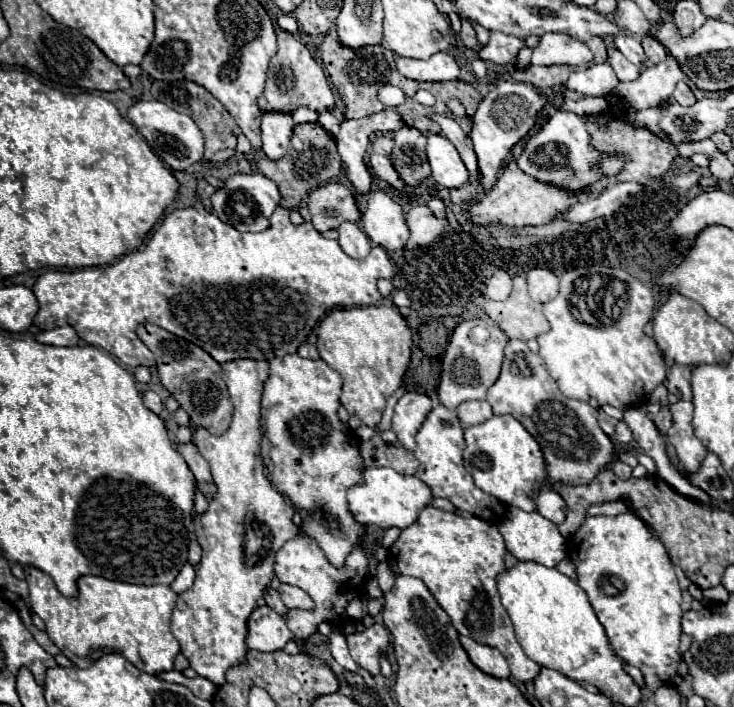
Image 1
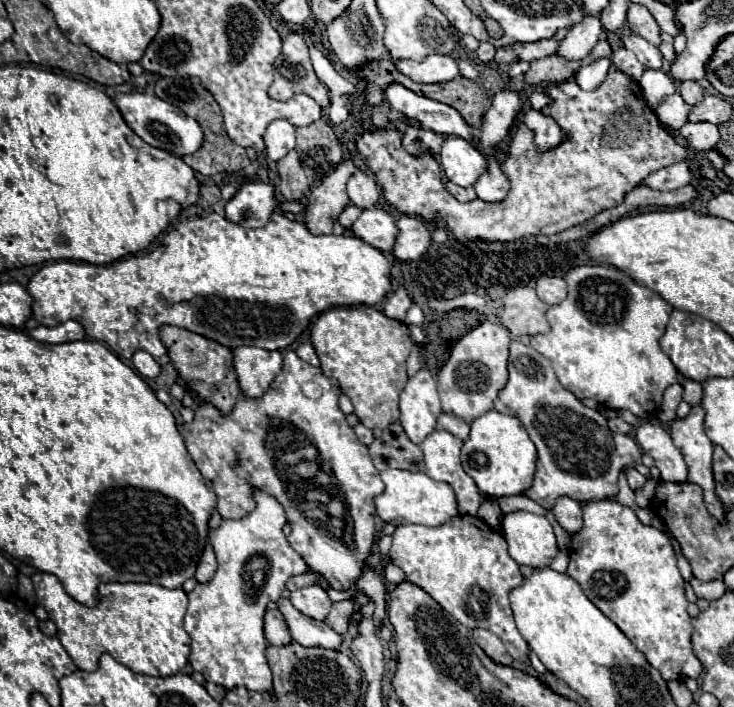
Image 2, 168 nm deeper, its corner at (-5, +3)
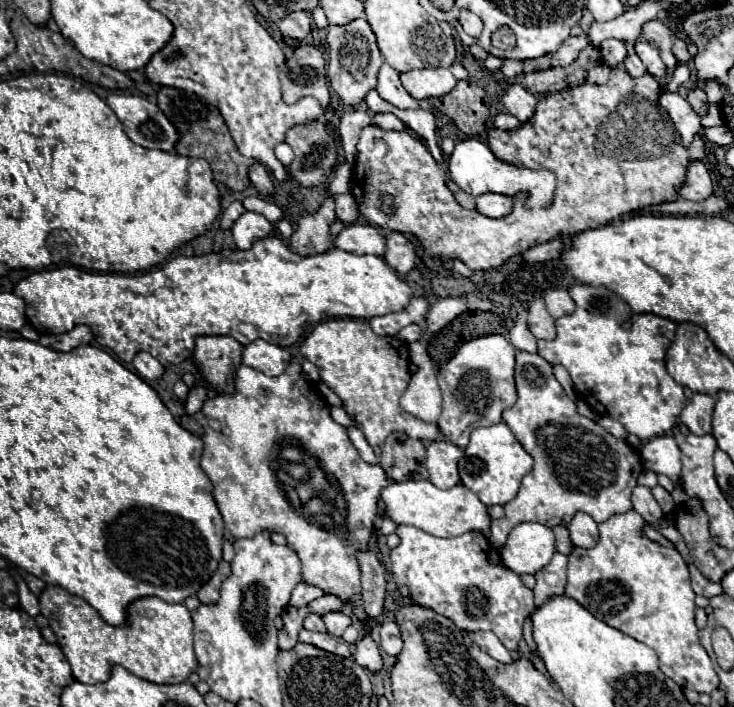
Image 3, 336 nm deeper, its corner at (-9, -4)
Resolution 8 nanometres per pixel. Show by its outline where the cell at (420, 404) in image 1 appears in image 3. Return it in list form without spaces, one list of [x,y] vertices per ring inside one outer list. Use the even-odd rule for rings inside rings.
[[[410,343],[410,357],[412,363],[420,369],[412,375],[408,389],[400,397],[400,407],[410,415],[426,421],[436,423],[442,411],[442,393],[436,381],[436,373],[430,361],[430,355],[422,343]]]

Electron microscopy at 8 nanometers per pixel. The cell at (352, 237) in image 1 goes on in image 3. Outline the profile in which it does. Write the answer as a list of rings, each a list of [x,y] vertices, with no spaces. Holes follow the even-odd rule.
[[[336,195],[336,217],[344,223],[344,225],[352,225],[360,219],[360,211],[358,211],[358,203],[352,195]]]

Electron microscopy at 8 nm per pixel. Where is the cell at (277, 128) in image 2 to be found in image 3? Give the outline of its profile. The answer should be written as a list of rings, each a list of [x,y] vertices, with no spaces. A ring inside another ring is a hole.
[[[284,141],[276,145],[276,151],[274,151],[274,153],[276,153],[276,157],[280,159],[280,163],[282,163],[284,167],[288,167],[288,165],[292,163],[292,159],[294,159],[294,153],[292,153],[292,149],[290,149],[290,147],[288,147]]]

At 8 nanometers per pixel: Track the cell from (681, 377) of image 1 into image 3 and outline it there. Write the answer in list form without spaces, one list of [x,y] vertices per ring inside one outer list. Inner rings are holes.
[[[694,393],[694,397],[688,401],[688,405],[682,409],[680,421],[688,425],[688,429],[696,435],[704,435],[712,431],[710,419],[716,399],[706,393]]]

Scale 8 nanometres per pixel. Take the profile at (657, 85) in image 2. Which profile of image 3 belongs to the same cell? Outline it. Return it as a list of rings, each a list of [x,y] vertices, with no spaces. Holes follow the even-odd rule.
[[[679,63],[675,68],[674,75],[668,83],[666,83],[666,87],[664,87],[664,91],[672,91],[672,93],[676,93],[678,88],[686,83],[690,77],[690,69],[687,64]]]

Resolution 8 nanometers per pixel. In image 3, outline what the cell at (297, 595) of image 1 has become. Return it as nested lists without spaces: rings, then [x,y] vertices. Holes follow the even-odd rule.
[[[310,613],[310,615],[304,619],[304,629],[310,629],[310,631],[322,631],[322,633],[326,631],[322,617],[316,615],[316,613]]]

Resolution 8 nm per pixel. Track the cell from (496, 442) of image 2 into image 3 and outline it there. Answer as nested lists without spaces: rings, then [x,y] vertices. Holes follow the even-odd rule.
[[[502,421],[490,427],[478,427],[470,435],[470,443],[460,459],[462,483],[478,495],[484,505],[506,505],[520,489],[522,477],[532,469],[534,459],[518,443],[510,427]]]

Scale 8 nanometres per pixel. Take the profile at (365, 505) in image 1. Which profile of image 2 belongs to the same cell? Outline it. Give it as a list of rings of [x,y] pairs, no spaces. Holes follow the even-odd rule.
[[[384,470],[380,472],[386,490],[374,500],[378,516],[388,524],[422,524],[422,526],[442,526],[448,518],[458,514],[458,502],[452,486],[446,482],[436,482],[424,472],[406,472],[406,470]]]

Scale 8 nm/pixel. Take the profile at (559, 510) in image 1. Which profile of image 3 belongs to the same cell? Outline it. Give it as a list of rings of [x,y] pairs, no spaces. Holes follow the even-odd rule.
[[[576,513],[568,523],[568,531],[576,547],[592,547],[598,541],[598,523],[586,513]]]

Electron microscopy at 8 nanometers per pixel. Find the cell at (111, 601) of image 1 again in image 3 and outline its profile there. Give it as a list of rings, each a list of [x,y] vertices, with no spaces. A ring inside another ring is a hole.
[[[48,585],[40,593],[40,611],[50,621],[58,645],[80,683],[104,683],[110,677],[112,663],[152,683],[182,683],[198,667],[192,647],[192,617],[182,603],[172,605],[160,597],[140,597],[128,605],[124,625],[114,627],[104,623],[84,599]]]

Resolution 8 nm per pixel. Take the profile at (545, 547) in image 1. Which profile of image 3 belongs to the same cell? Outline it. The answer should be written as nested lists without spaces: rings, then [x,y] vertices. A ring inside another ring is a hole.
[[[520,523],[516,525],[500,553],[502,563],[514,573],[536,573],[546,567],[556,553],[554,533],[542,523]]]

